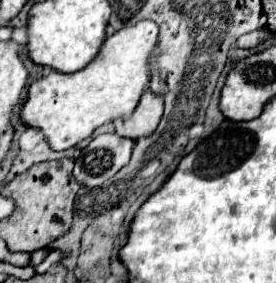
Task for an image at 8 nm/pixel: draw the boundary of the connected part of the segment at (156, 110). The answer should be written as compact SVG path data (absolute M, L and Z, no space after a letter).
M146 91L130 119L116 119L114 121L116 133L120 137L128 137L132 141L138 141L142 137L150 137L162 119L162 111L164 111L164 103L162 103L160 95Z

